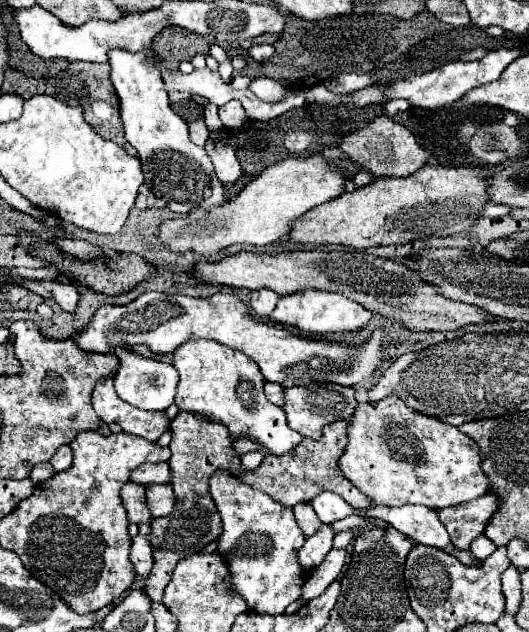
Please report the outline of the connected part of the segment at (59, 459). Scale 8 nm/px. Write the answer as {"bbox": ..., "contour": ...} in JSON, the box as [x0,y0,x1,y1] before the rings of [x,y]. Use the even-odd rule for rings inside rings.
{"bbox":[50,446,72,472],"contour":[[[60,446],[60,448],[56,450],[56,454],[52,456],[50,464],[54,466],[56,472],[68,470],[68,468],[72,466],[72,448],[70,448],[70,446]]]}

